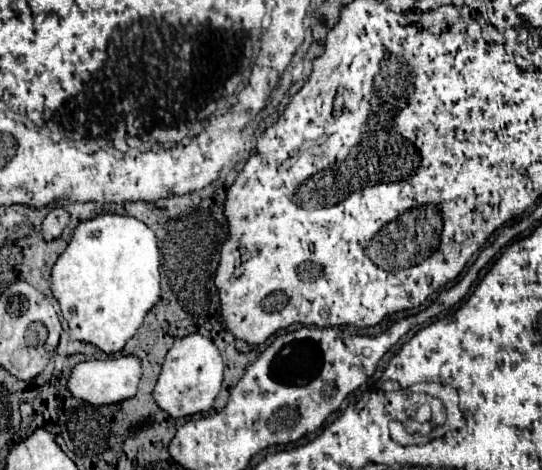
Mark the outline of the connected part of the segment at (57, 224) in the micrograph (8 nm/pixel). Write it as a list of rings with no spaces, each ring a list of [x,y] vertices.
[[[54,208],[42,222],[42,236],[44,240],[56,240],[62,236],[62,230],[68,226],[68,212],[64,208]]]

